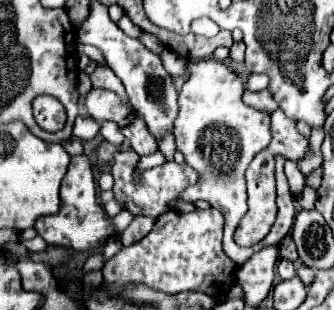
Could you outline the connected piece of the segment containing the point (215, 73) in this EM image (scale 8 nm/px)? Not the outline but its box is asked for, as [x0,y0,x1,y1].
[174,59,296,267]

